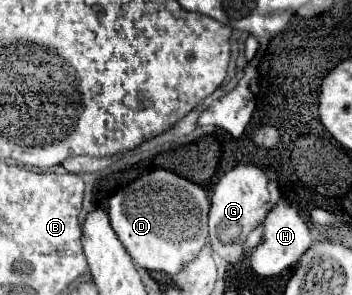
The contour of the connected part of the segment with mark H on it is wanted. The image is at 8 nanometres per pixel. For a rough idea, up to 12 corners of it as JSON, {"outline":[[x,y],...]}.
{"outline":[[280,200],[248,262],[278,276],[314,244],[298,208]]}

